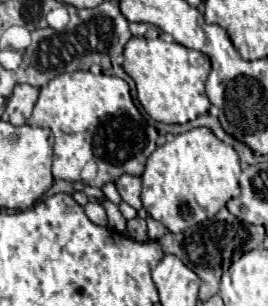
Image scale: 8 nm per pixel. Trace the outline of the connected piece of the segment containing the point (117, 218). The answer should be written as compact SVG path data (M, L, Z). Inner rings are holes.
M104 200L102 206L104 206L106 214L108 214L108 226L114 228L114 230L118 230L118 232L124 232L126 230L126 218L118 210L118 206L116 204L110 204L110 200Z

